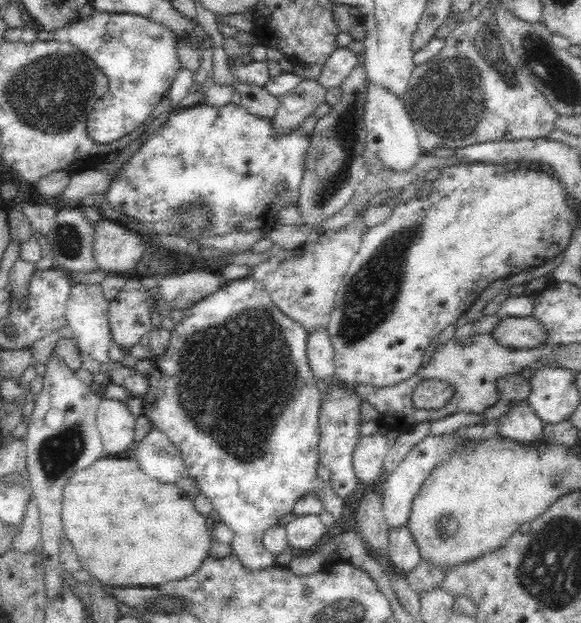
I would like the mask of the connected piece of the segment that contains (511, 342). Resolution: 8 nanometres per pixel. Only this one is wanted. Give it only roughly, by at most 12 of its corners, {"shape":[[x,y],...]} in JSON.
{"shape":[[532,315],[502,317],[490,335],[514,349],[548,340]]}

